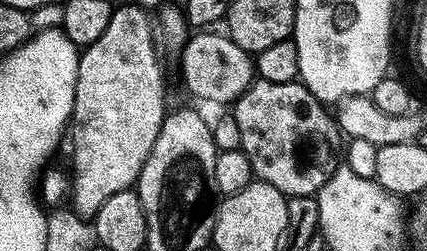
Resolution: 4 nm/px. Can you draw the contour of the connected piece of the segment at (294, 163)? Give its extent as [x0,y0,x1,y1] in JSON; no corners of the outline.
[233,78,345,197]

